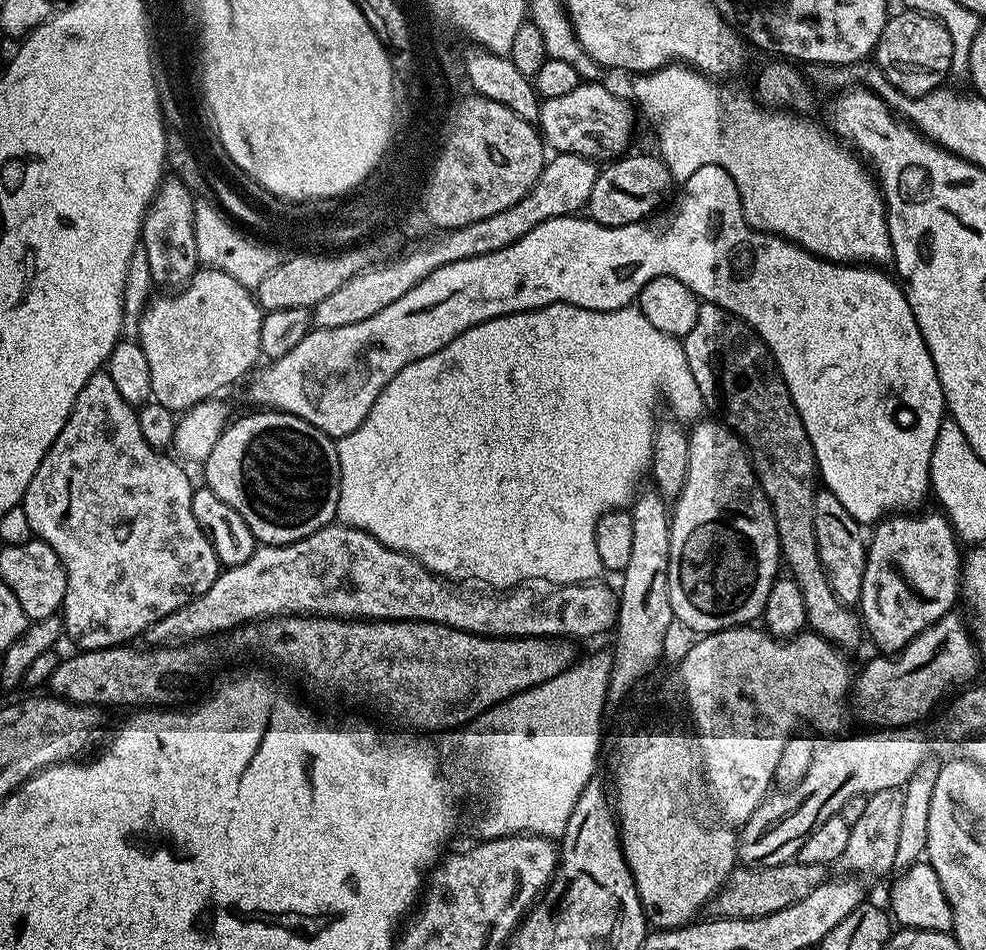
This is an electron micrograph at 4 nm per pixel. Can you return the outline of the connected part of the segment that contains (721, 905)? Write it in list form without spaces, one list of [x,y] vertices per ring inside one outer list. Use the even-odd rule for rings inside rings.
[[[789,862],[770,866],[769,868],[737,867],[728,881],[715,897],[714,905],[725,920],[761,920],[763,916],[778,914],[778,910],[786,910],[792,904],[802,902],[806,894],[814,894],[818,886],[826,879],[826,868],[822,864],[801,864]]]

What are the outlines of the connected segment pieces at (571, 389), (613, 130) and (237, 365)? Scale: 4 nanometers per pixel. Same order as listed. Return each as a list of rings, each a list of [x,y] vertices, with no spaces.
[[[551,304],[545,308],[535,308],[529,312],[515,312],[509,316],[499,316],[493,320],[487,320],[462,334],[458,334],[454,338],[454,342],[442,346],[442,350],[438,350],[418,362],[410,362],[384,387],[382,394],[378,394],[378,398],[374,402],[374,406],[370,406],[370,414],[366,414],[362,426],[336,440],[336,453],[340,463],[340,497],[338,498],[336,520],[350,528],[363,528],[365,532],[369,532],[374,538],[378,538],[378,542],[390,546],[395,552],[405,552],[406,555],[413,556],[422,567],[429,568],[435,576],[442,576],[444,579],[453,582],[477,582],[476,580],[481,580],[484,583],[481,585],[487,586],[489,589],[507,590],[523,585],[525,582],[532,582],[528,580],[549,580],[547,583],[552,586],[582,584],[586,580],[599,581],[603,577],[600,575],[605,575],[606,570],[602,566],[602,558],[598,558],[598,548],[594,546],[594,530],[598,526],[598,518],[602,518],[604,512],[624,510],[631,505],[638,491],[636,483],[639,482],[640,475],[643,472],[645,475],[649,471],[652,463],[652,439],[656,437],[658,423],[656,403],[659,402],[660,396],[668,403],[669,410],[673,412],[669,413],[677,421],[695,422],[705,415],[706,409],[702,390],[698,390],[698,382],[694,382],[694,374],[690,374],[690,366],[686,362],[683,343],[675,336],[662,334],[662,330],[656,329],[647,320],[646,314],[640,312],[639,307],[629,306],[613,312],[599,312],[598,310],[586,310],[569,304]]]
[[[581,82],[577,88],[570,90],[570,94],[541,103],[538,131],[549,149],[556,148],[552,150],[557,153],[572,152],[589,158],[600,158],[600,155],[616,158],[629,151],[633,109],[627,99],[619,100],[602,85],[600,82]]]
[[[207,266],[197,270],[185,288],[171,294],[160,294],[157,300],[156,297],[149,299],[141,315],[138,342],[150,366],[152,400],[168,407],[175,414],[183,414],[195,404],[213,399],[235,380],[242,379],[244,375],[247,377],[257,367],[256,360],[261,359],[263,321],[264,312],[256,303],[253,289],[242,286],[242,282],[230,278],[230,274],[222,270]]]

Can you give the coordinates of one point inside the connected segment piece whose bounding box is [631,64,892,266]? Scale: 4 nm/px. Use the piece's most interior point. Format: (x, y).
(793, 180)

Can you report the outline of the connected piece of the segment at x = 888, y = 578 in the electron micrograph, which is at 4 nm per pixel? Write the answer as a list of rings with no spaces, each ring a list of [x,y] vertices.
[[[939,511],[936,512],[928,512],[925,516],[916,516],[920,514],[892,514],[879,521],[879,523],[871,529],[870,539],[866,544],[868,557],[866,558],[866,566],[864,567],[864,573],[862,574],[862,594],[860,595],[858,612],[862,617],[862,624],[866,629],[867,639],[869,641],[872,639],[873,642],[880,647],[877,649],[879,649],[881,653],[900,653],[902,649],[911,640],[913,640],[913,638],[918,634],[922,634],[922,630],[926,630],[934,622],[938,622],[944,616],[949,615],[949,613],[953,611],[952,603],[954,603],[955,600],[958,600],[958,593],[962,588],[960,582],[960,574],[962,571],[962,551],[960,552],[961,545],[958,543],[958,537],[956,533],[953,532],[952,523],[949,522],[947,516],[941,514]]]

